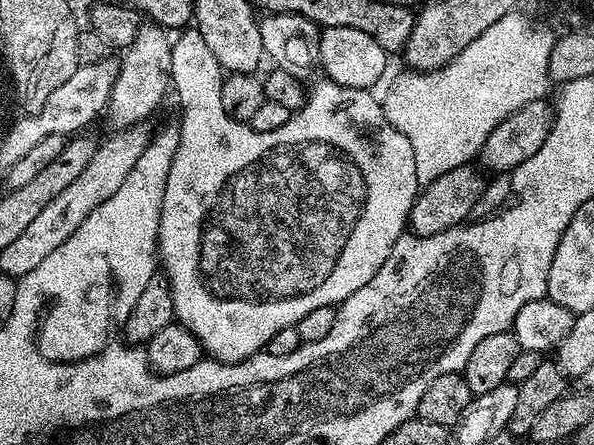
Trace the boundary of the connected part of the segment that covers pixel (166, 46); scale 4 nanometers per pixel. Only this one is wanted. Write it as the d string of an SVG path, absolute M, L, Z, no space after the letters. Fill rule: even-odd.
M151 23L141 24L134 43L123 50L118 77L108 97L108 108L104 117L112 125L112 129L119 131L128 129L132 125L145 122L146 118L162 101L169 86L169 55L171 42L169 34L161 25Z

